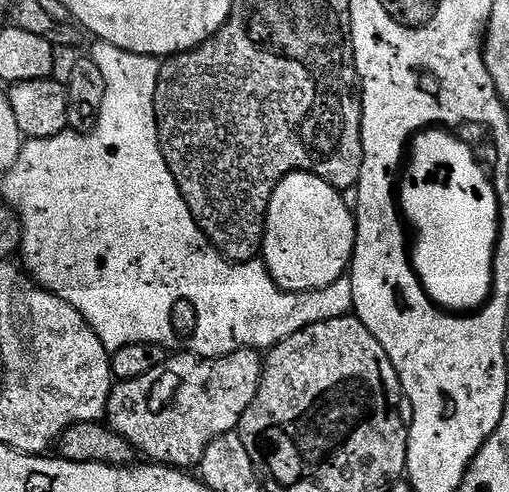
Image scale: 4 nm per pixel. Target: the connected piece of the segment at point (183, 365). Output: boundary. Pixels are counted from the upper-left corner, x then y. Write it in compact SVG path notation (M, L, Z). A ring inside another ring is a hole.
M255 349L234 351L216 359L200 359L194 353L186 354L172 354L149 372L131 380L116 382L111 388L105 416L107 426L133 444L136 452L143 454L144 451L151 458L148 460L176 469L198 468L209 441L230 435L238 428L245 409L249 409L249 405L253 405L253 397L257 397L263 372L264 356Z

